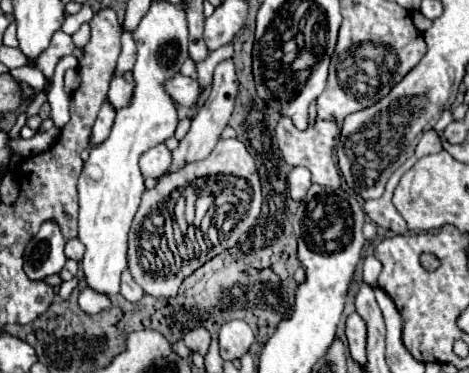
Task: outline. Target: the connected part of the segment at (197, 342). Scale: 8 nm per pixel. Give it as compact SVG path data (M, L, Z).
M196 327L196 329L190 329L186 335L184 335L184 343L190 351L198 351L200 355L206 355L208 351L208 345L210 345L210 333L206 331L206 327Z

